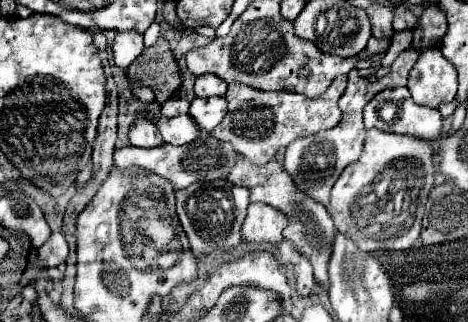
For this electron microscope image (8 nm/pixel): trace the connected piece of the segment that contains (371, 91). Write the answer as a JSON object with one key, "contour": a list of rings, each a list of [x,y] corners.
{"contour":[[[406,49],[404,53],[400,53],[396,57],[396,61],[390,67],[390,73],[384,75],[384,79],[376,81],[376,83],[368,83],[364,81],[358,71],[350,71],[348,73],[348,87],[344,91],[344,95],[340,97],[338,106],[342,111],[342,120],[334,129],[328,131],[320,131],[314,133],[310,137],[298,139],[298,153],[286,153],[284,159],[284,169],[292,175],[292,179],[296,181],[298,187],[304,187],[306,195],[310,195],[312,199],[316,199],[318,203],[326,205],[330,201],[330,189],[334,185],[334,181],[340,177],[342,169],[346,169],[346,165],[354,163],[364,147],[364,137],[366,137],[366,127],[362,123],[362,111],[364,105],[382,89],[390,89],[392,85],[406,85],[408,81],[408,73],[414,67],[414,63],[418,61],[420,53],[414,53],[414,49]]]}

